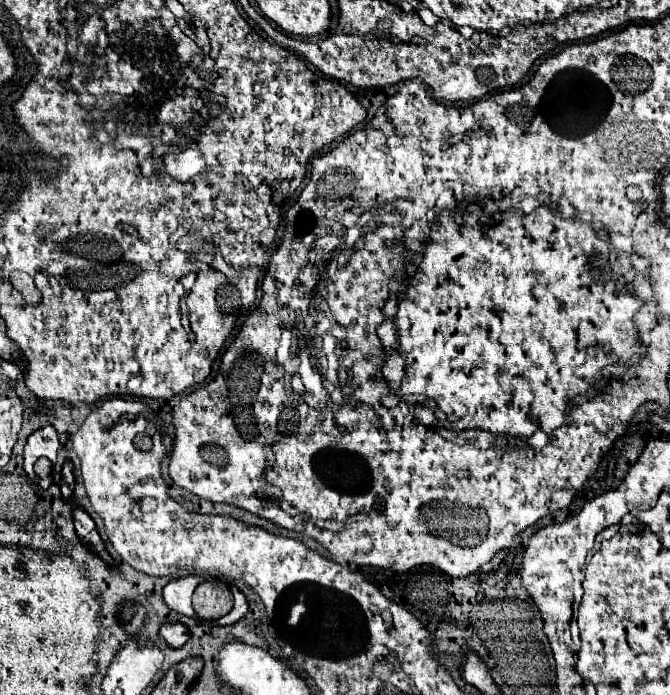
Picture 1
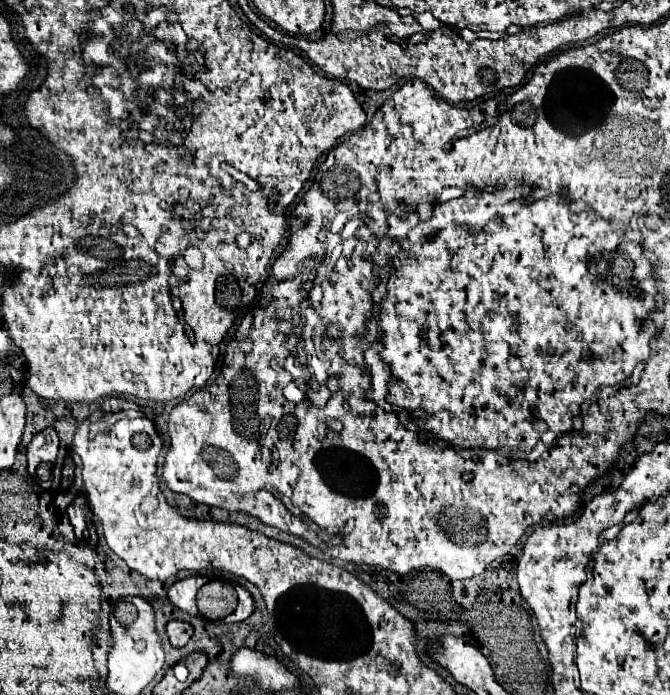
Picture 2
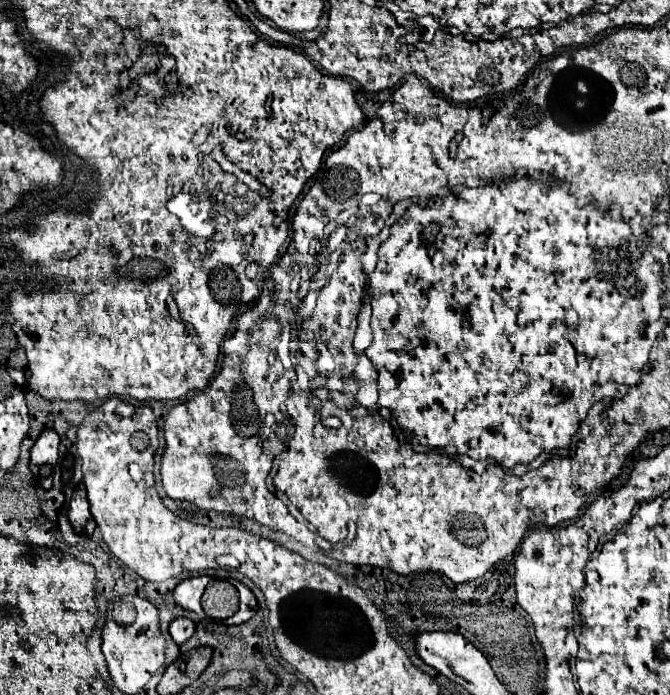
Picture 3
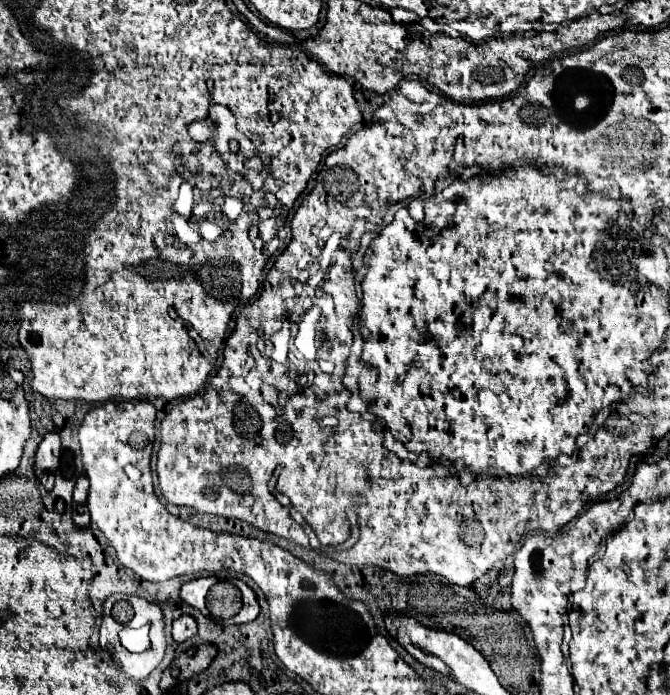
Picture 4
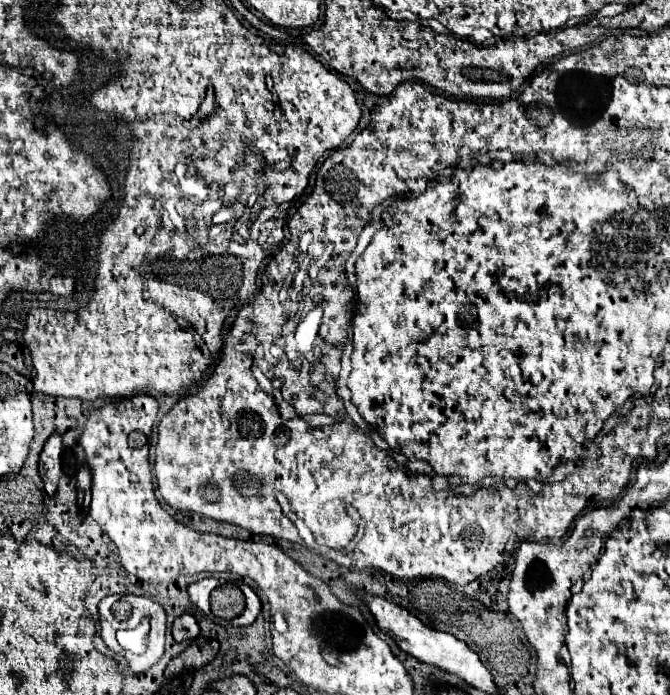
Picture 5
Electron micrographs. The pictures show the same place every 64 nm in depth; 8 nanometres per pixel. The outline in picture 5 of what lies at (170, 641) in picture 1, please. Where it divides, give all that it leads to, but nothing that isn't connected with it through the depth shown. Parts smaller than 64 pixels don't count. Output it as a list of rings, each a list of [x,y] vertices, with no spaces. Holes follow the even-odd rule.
[[[182,614],[172,622],[172,636],[176,642],[182,640],[194,640],[200,634],[200,626],[192,614]]]

